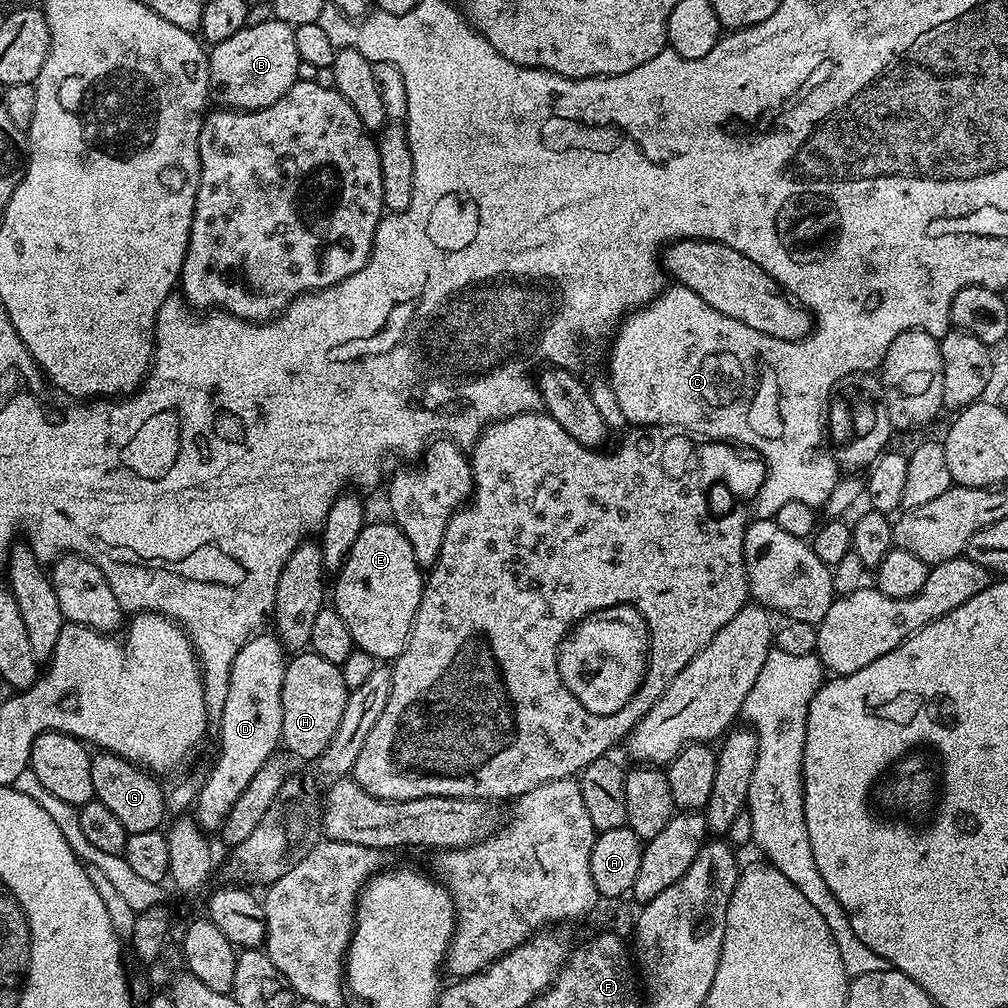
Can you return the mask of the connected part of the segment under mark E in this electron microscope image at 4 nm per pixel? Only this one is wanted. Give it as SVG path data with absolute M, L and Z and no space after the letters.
M395 522L388 524L365 523L364 528L354 538L354 546L350 546L350 554L344 557L344 564L335 573L336 585L331 585L330 600L336 612L350 629L353 645L366 654L370 654L378 662L394 662L408 645L408 636L412 632L412 623L420 605L420 595L424 589L425 577L414 558L414 550L410 550L410 542L406 542L406 534Z

